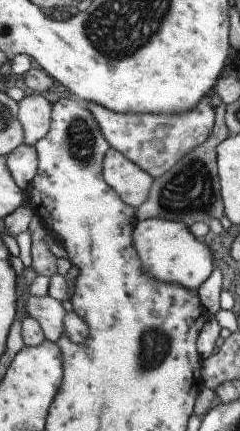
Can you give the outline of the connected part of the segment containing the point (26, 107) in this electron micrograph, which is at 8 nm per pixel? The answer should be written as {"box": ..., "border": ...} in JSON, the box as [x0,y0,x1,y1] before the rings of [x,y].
{"box":[20,94,54,145],"border":[[[31,94],[20,102],[20,119],[24,123],[26,142],[35,145],[49,134],[53,126],[54,104],[43,94]]]}

